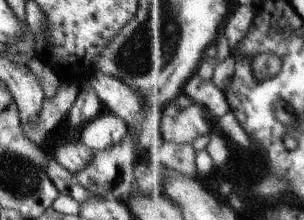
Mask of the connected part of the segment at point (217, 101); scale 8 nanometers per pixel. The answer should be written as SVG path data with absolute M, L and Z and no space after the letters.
M196 73L195 77L186 87L185 92L190 98L201 104L209 115L219 118L232 111L226 93L212 79L204 82L200 79L200 75Z

